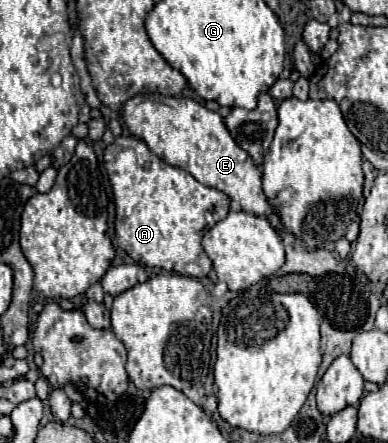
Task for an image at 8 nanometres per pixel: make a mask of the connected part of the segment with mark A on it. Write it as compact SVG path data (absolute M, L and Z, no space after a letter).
M118 136L106 146L104 168L114 192L118 246L148 268L164 268L192 278L208 276L212 262L200 242L208 228L226 218L230 198L200 184L190 172L166 164L134 136Z

